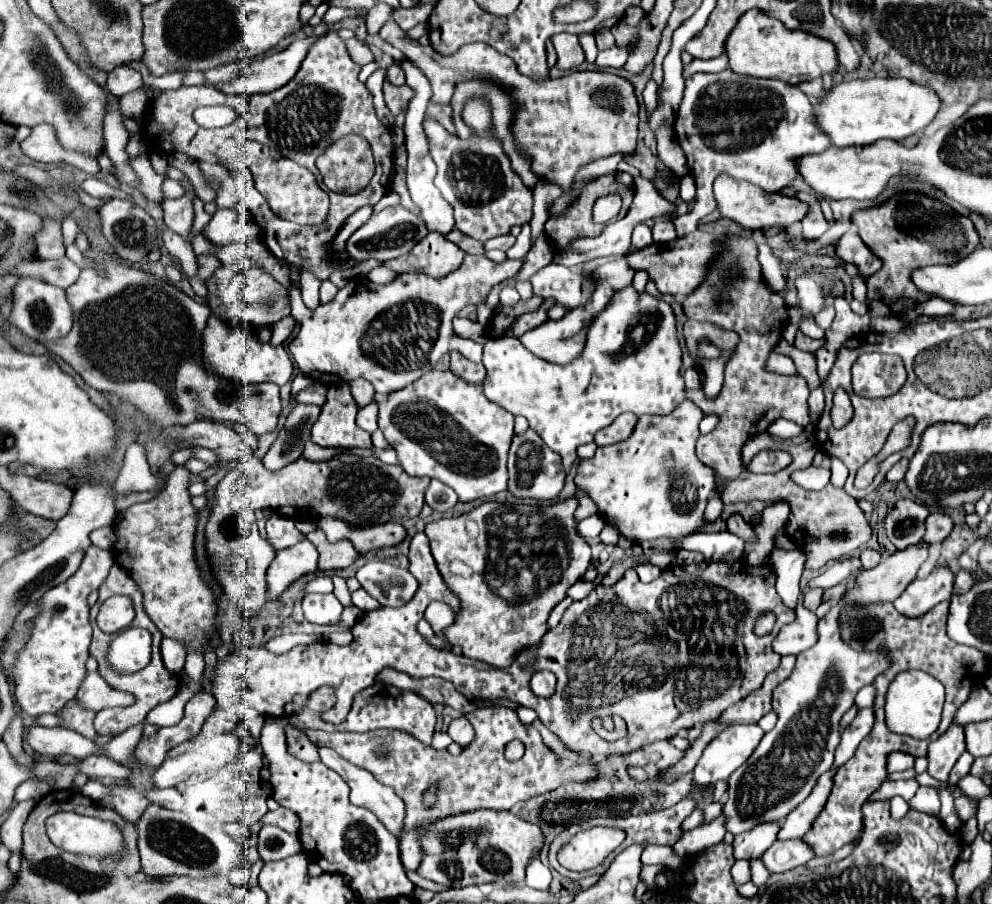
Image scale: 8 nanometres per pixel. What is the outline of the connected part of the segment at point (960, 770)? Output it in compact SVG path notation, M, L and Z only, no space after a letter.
M965 751L965 753L959 757L959 761L955 763L955 767L953 767L953 771L951 771L951 777L949 777L949 783L953 783L953 785L955 785L961 777L969 775L973 761L975 761L975 757L973 757L971 753L967 753L967 751Z

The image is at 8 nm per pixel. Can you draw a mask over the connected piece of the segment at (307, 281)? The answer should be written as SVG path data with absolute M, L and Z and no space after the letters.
M301 271L301 297L307 307L319 305L319 285L321 285L321 279L317 279L315 273Z

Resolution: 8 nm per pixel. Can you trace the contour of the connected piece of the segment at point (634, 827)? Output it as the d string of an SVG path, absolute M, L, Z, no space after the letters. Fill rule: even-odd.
M685 797L681 803L653 811L653 813L643 813L643 815L629 815L619 819L603 819L603 823L597 825L609 825L609 827L619 827L625 831L625 840L612 852L599 867L595 867L591 873L602 875L609 868L613 859L626 849L633 841L635 843L649 843L649 845L673 845L681 837L681 823L683 819L695 809L695 801L691 797ZM635 831L635 835L631 835Z

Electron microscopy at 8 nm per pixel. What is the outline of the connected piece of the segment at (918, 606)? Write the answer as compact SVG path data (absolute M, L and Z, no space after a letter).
M937 565L929 577L915 579L901 595L895 599L895 609L902 615L917 618L931 611L937 603L949 599L953 591L955 573L947 565Z

